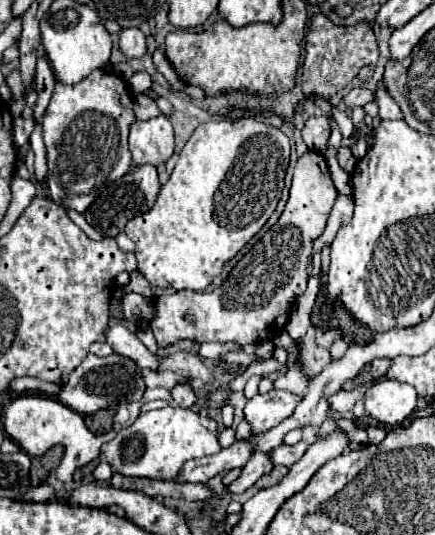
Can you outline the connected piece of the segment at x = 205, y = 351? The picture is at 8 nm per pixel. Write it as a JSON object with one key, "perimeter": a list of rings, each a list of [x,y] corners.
{"perimeter":[[[202,343],[198,355],[200,355],[202,359],[218,359],[220,353],[236,351],[236,349],[238,349],[238,345],[234,345],[234,343],[228,343],[228,345],[220,345],[220,343]]]}

